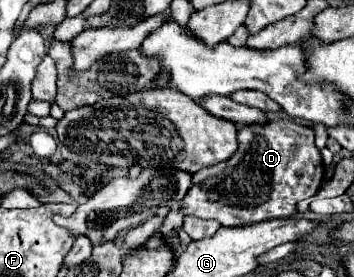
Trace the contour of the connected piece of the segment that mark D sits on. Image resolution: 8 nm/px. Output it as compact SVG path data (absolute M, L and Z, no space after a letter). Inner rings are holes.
M276 119L266 125L242 125L238 149L226 169L192 185L180 203L182 215L214 219L224 227L242 227L276 217L292 217L296 203L316 195L324 179L322 155L314 145L314 131L296 119Z

